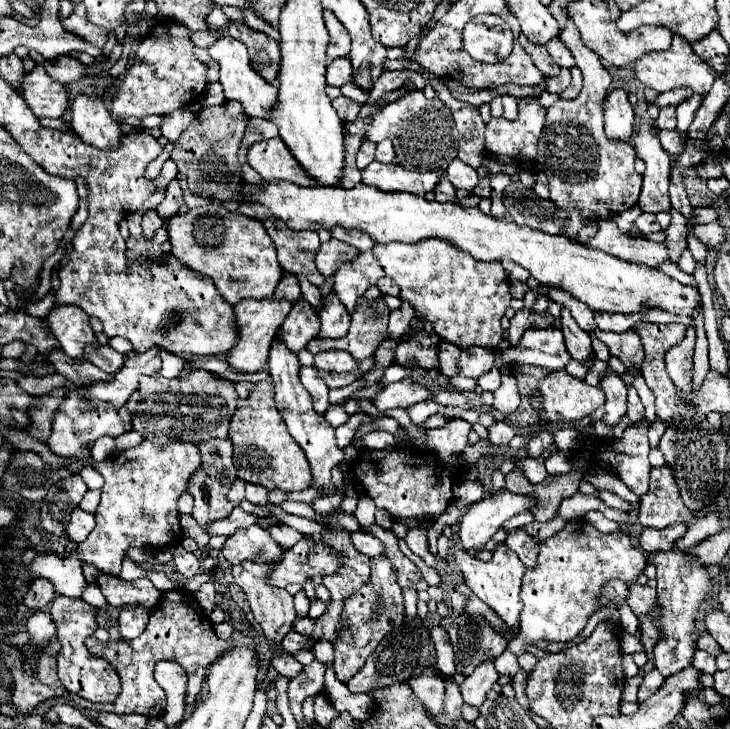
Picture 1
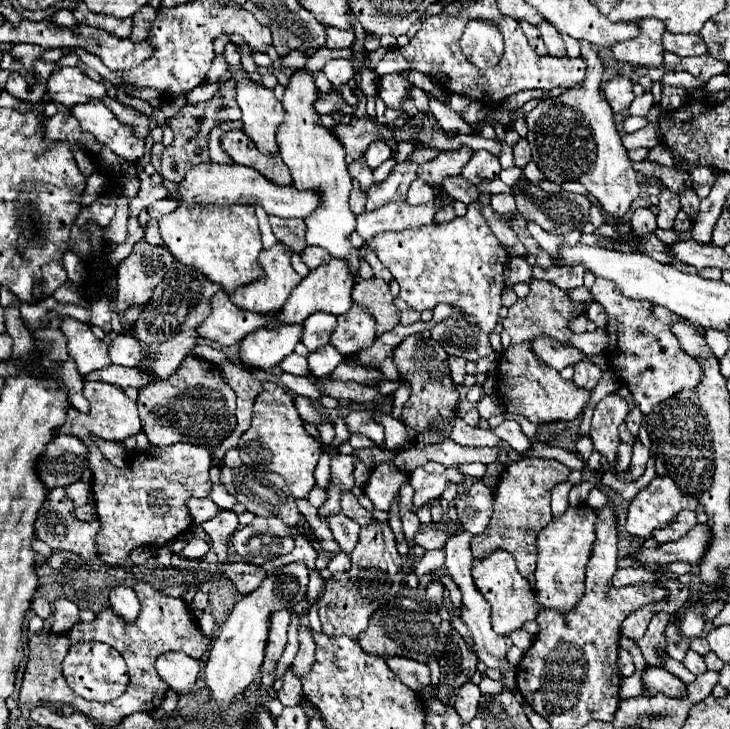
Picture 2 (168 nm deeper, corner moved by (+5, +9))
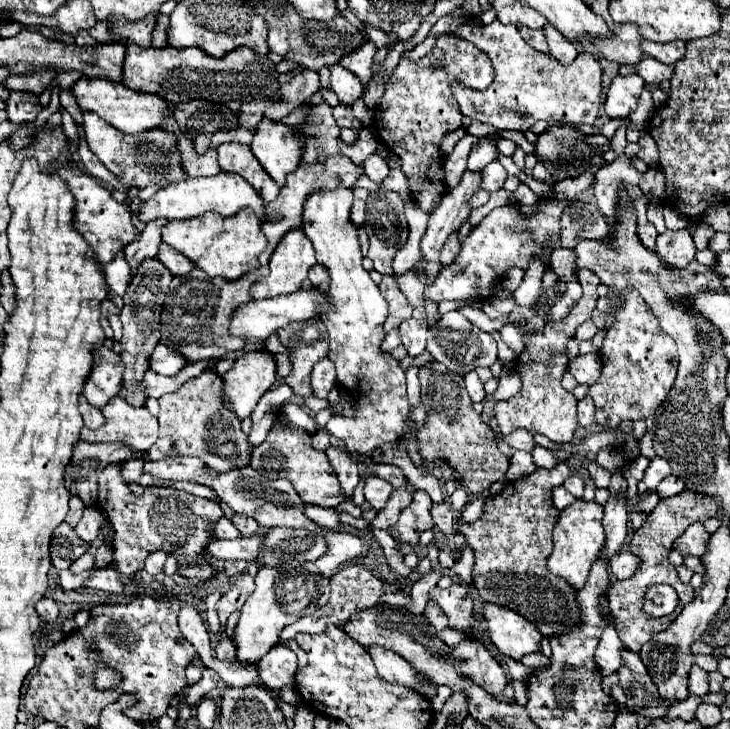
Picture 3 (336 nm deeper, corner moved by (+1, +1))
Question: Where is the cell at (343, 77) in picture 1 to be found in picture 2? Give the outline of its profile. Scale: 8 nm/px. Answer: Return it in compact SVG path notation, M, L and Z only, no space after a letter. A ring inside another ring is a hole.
M332 59L332 61L328 61L324 65L322 71L324 71L324 75L330 79L330 83L334 87L338 87L338 85L342 85L348 79L354 77L354 69L352 69L352 65L346 59Z

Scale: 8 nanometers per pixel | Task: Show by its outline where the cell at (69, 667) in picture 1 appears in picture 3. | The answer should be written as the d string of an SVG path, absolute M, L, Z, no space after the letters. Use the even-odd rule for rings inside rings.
M100 667L100 671L96 671L96 687L100 689L114 687L118 681L120 681L120 675L110 667Z

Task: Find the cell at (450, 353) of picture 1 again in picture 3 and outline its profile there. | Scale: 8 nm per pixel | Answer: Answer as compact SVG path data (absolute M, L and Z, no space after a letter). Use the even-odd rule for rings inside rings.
M466 373L466 375L464 375L464 381L466 381L466 389L468 389L468 393L470 393L470 399L472 399L474 403L484 401L486 391L484 391L484 383L478 379L478 375L476 375L476 373Z

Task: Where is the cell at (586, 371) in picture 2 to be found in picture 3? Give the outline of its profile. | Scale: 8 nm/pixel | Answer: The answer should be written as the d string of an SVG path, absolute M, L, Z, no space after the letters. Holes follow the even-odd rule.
M584 397L578 403L578 423L582 427L590 427L594 423L594 405L592 405L590 397Z

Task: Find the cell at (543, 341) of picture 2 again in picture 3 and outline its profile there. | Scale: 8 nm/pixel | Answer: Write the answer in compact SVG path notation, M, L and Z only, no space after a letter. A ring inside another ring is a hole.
M598 353L592 355L578 355L570 365L568 371L574 375L574 379L582 385L594 385L600 379L602 373L602 359Z

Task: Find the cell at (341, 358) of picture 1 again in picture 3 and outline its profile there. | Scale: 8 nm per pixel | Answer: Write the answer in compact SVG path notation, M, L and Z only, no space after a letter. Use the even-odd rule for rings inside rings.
M320 359L316 363L316 367L312 369L310 375L310 387L312 387L312 395L318 399L326 399L332 385L336 385L336 375L334 375L334 365L328 359Z

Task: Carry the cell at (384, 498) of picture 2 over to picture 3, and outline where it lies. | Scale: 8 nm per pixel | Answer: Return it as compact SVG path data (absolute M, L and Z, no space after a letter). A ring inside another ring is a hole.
M368 477L366 479L366 485L364 485L364 495L366 495L366 501L370 501L370 505L380 511L384 509L386 501L388 501L388 495L392 491L392 485L380 477Z

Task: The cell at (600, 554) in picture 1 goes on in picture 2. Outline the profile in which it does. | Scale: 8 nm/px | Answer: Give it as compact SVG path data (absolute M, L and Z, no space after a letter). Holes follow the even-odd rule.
M588 505L568 507L566 513L558 519L552 519L544 531L538 535L538 565L534 573L532 593L536 597L538 607L554 609L560 613L568 613L580 601L584 593L584 571L586 563L592 555L592 547L596 541L596 511Z

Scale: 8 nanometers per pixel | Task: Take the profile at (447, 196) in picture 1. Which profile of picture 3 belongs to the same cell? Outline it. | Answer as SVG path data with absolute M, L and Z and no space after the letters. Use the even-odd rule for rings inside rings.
M458 233L450 235L450 237L448 237L448 241L444 243L444 247L442 247L442 253L440 253L440 263L442 263L442 265L448 265L448 263L452 263L452 259L456 259L456 251L460 251Z

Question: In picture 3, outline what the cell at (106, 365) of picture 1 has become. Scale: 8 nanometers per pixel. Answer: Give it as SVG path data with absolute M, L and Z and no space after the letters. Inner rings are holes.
M158 343L154 349L154 355L150 357L150 369L160 373L160 375L178 375L182 367L186 367L188 363L184 363L182 355L176 355L176 351L172 351L168 345Z

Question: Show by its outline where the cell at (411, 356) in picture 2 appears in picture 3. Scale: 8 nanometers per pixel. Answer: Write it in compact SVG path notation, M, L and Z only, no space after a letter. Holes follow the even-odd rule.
M432 361L430 365L420 367L420 393L428 413L426 425L416 433L420 457L424 461L444 461L454 471L452 477L472 495L488 493L490 485L508 471L510 459L500 453L496 433L474 411L462 375Z

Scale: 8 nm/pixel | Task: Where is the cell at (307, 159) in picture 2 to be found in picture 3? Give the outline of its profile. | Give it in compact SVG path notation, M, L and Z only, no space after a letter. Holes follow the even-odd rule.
M338 187L334 191L312 193L304 205L302 229L314 245L318 263L326 267L330 275L330 289L326 293L330 307L326 307L320 315L330 335L330 349L326 357L336 367L338 385L342 385L356 403L354 417L332 419L326 427L330 435L346 443L346 451L350 455L372 457L378 447L402 439L402 427L410 411L410 403L406 375L400 361L380 347L386 337L382 325L388 317L388 303L378 285L370 279L370 273L362 267L362 251L356 227L350 223L350 207L352 189Z

